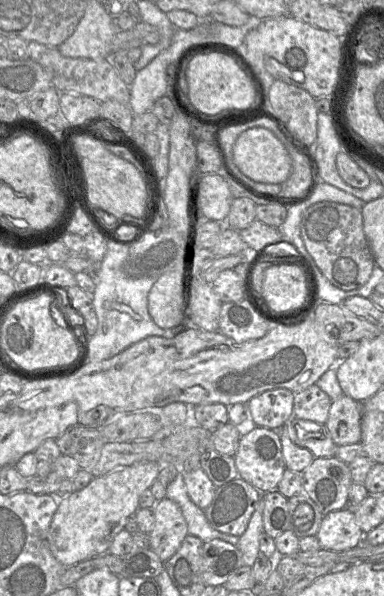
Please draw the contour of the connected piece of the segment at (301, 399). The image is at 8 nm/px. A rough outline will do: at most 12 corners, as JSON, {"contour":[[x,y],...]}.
{"contour":[[314,384],[295,393],[293,416],[325,424],[332,399]]}

